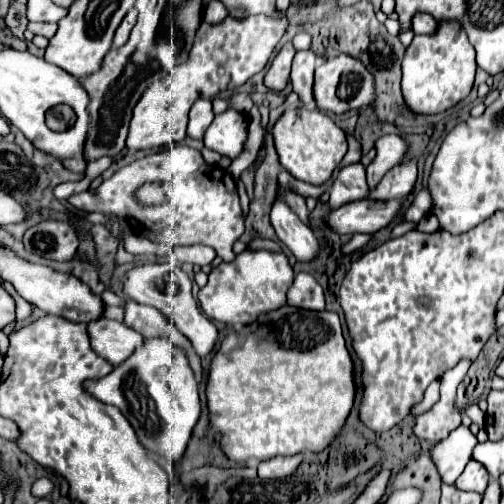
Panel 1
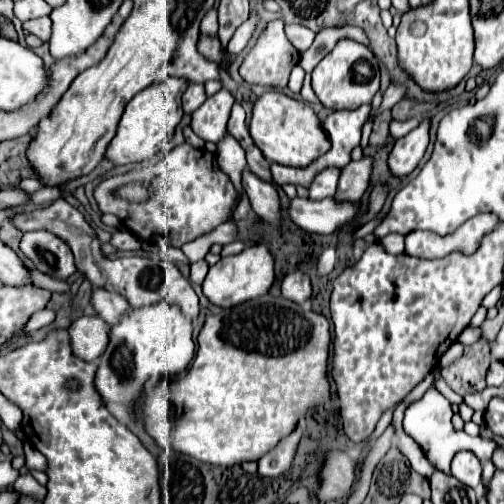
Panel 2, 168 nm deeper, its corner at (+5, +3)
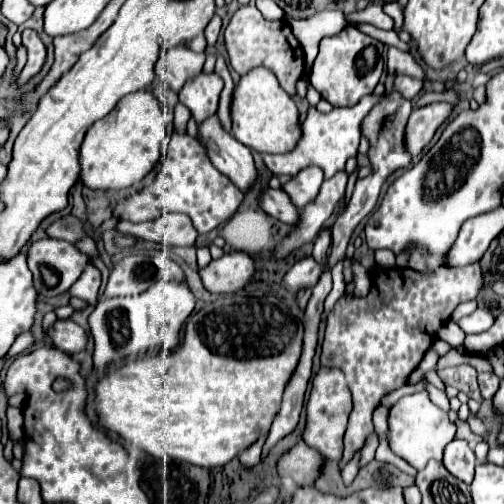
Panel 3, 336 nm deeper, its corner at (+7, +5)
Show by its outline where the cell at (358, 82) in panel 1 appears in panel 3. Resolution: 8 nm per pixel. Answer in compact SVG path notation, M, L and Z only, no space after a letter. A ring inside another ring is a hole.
M346 27L342 33L322 39L320 53L312 65L310 81L322 99L332 103L332 107L354 107L378 85L384 71L382 53L384 43L360 33L356 27Z

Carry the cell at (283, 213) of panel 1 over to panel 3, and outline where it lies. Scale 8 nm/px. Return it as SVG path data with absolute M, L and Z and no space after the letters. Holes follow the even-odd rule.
M218 117L206 119L200 129L200 141L208 147L208 157L214 167L220 169L240 191L248 193L256 181L256 165L250 155L250 149L226 133Z

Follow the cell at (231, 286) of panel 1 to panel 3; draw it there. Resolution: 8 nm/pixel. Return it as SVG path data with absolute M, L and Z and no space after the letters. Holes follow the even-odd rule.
M232 251L220 259L210 261L208 267L198 271L204 283L204 289L216 295L228 295L244 289L250 279L256 275L254 259L246 251Z

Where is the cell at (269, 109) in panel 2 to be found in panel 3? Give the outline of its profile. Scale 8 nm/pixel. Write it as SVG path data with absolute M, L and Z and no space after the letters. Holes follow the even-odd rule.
M256 67L256 71L250 71L240 79L240 85L236 87L232 99L232 133L242 145L256 149L258 153L284 155L294 151L298 145L302 137L298 107L292 97L280 87L272 71Z

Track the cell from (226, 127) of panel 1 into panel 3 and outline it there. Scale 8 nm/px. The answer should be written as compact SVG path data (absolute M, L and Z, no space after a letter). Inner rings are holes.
M200 73L192 83L188 83L188 87L184 87L184 91L180 91L178 97L180 103L192 111L194 121L202 123L208 117L216 115L222 89L224 89L224 81L216 73L212 75Z

